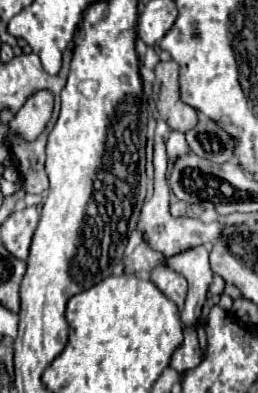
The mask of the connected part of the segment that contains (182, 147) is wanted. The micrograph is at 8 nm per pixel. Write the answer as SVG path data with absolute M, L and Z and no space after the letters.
M172 131L170 137L168 137L168 141L166 141L166 151L168 151L168 157L170 157L172 161L176 161L178 157L190 153L190 147L188 147L188 143L186 143L186 139L184 139L184 133Z

